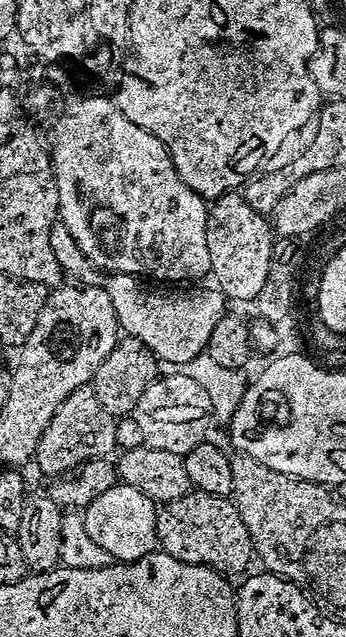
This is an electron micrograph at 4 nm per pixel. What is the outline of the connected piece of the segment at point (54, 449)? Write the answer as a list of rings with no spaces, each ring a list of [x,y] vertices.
[[[87,385],[76,389],[56,409],[52,421],[48,421],[48,429],[44,429],[44,437],[40,437],[40,445],[36,449],[33,462],[49,477],[68,476],[78,470],[83,463],[93,459],[109,456],[110,450],[116,447],[115,416],[100,405],[93,386]]]

